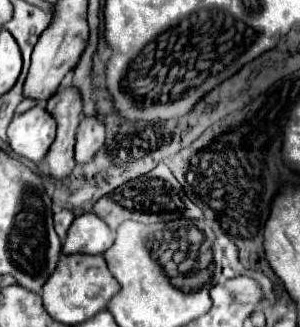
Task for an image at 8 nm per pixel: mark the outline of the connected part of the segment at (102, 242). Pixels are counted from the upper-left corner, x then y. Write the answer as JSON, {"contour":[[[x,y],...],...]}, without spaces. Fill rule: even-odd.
{"contour":[[[94,212],[82,214],[70,226],[70,232],[62,244],[64,254],[104,254],[114,244],[114,232]]]}

